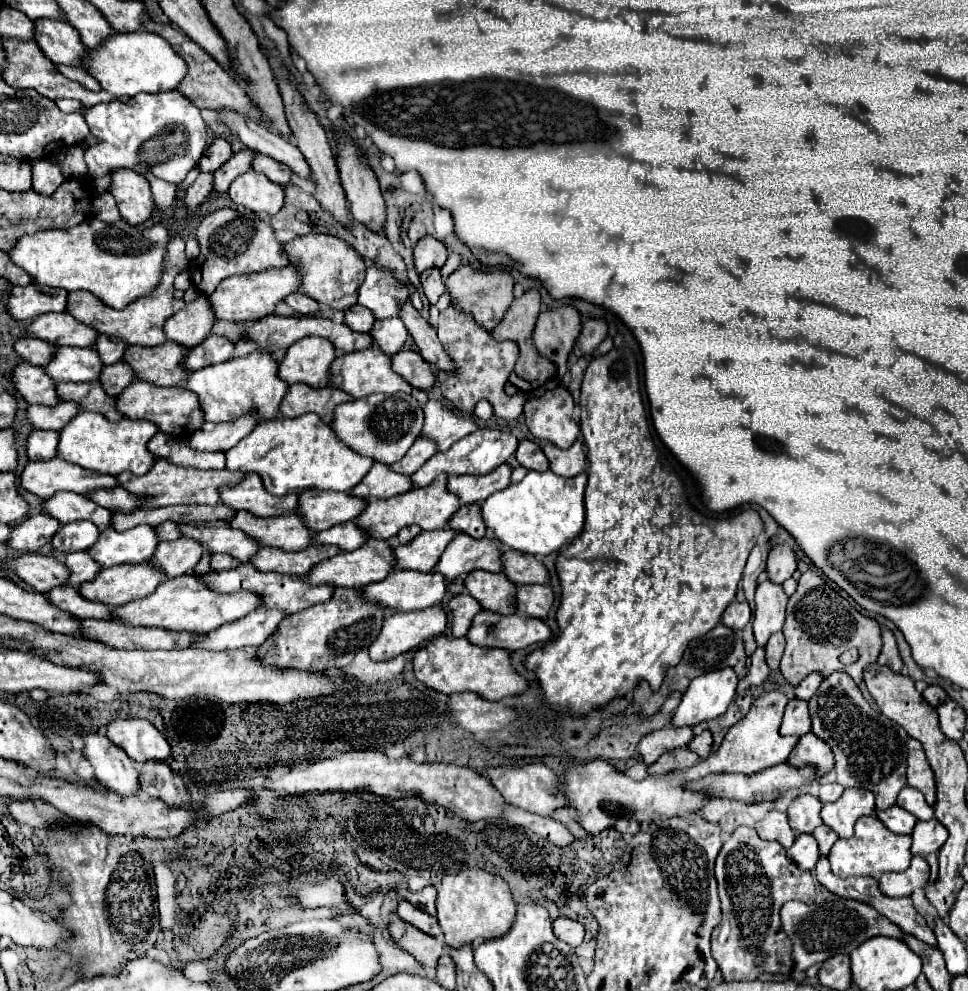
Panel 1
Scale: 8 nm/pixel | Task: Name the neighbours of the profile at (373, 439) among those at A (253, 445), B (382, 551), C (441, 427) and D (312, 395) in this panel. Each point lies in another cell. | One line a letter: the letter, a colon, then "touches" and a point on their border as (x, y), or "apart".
A: touches (348, 446)
B: apart
C: touches (423, 422)
D: touches (336, 406)

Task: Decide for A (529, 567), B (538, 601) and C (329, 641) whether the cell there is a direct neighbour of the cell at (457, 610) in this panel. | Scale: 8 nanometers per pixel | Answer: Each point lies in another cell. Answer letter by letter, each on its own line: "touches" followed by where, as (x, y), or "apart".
A: apart
B: apart
C: apart

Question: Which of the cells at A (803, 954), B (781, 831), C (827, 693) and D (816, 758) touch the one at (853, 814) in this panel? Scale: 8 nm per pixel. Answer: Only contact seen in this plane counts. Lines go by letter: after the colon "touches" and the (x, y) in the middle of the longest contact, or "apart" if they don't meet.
A: apart
B: apart
C: touches (865, 790)
D: apart

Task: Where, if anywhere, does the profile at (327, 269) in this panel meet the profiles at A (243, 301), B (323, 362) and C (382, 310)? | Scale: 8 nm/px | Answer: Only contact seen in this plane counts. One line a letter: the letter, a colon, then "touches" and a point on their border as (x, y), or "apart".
A: touches (297, 276)
B: apart
C: touches (361, 283)

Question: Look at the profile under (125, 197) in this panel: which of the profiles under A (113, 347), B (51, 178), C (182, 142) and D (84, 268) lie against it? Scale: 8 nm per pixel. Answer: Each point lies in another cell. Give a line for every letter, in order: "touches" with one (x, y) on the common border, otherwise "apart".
A: apart
B: apart
C: touches (131, 170)
D: touches (129, 223)

